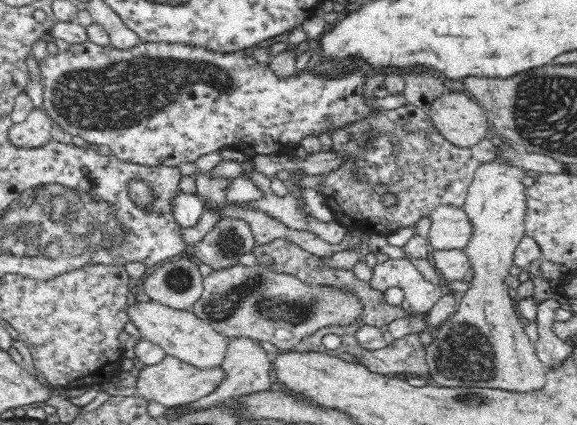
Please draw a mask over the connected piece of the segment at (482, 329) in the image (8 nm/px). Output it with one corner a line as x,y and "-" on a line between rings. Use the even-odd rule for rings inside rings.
502,139
499,153
493,161
477,167
468,195
463,206
472,223
472,234
464,252
469,256
473,278
471,289
459,297
458,308
433,333
432,342
426,347
427,374
437,385
448,388
487,388
507,390
510,393
535,393
546,384
547,370
536,352
536,347
525,334
524,321
516,309
516,301
509,295
509,286
503,279
509,275
513,251
525,236
525,216
527,213
527,187
523,179
525,169
511,165
502,157
502,151
511,146
509,140

